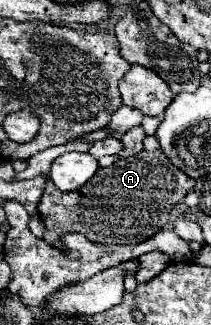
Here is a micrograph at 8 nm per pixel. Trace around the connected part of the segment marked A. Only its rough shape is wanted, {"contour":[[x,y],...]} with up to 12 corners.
{"contour":[[163,151],[99,169],[79,191],[47,181],[43,239],[137,245],[195,181]]}

